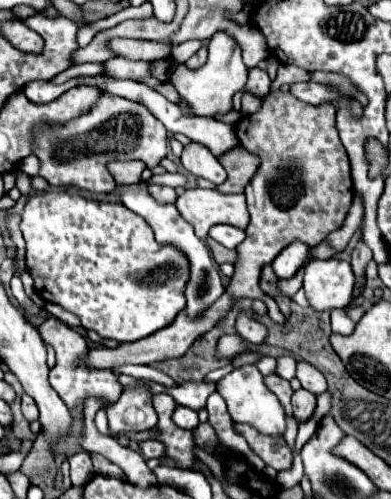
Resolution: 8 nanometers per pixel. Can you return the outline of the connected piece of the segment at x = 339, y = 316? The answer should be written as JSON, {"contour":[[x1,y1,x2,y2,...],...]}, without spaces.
{"contour":[[343,309,332,310,330,317,333,333,350,335,354,331,356,323,347,316]]}

